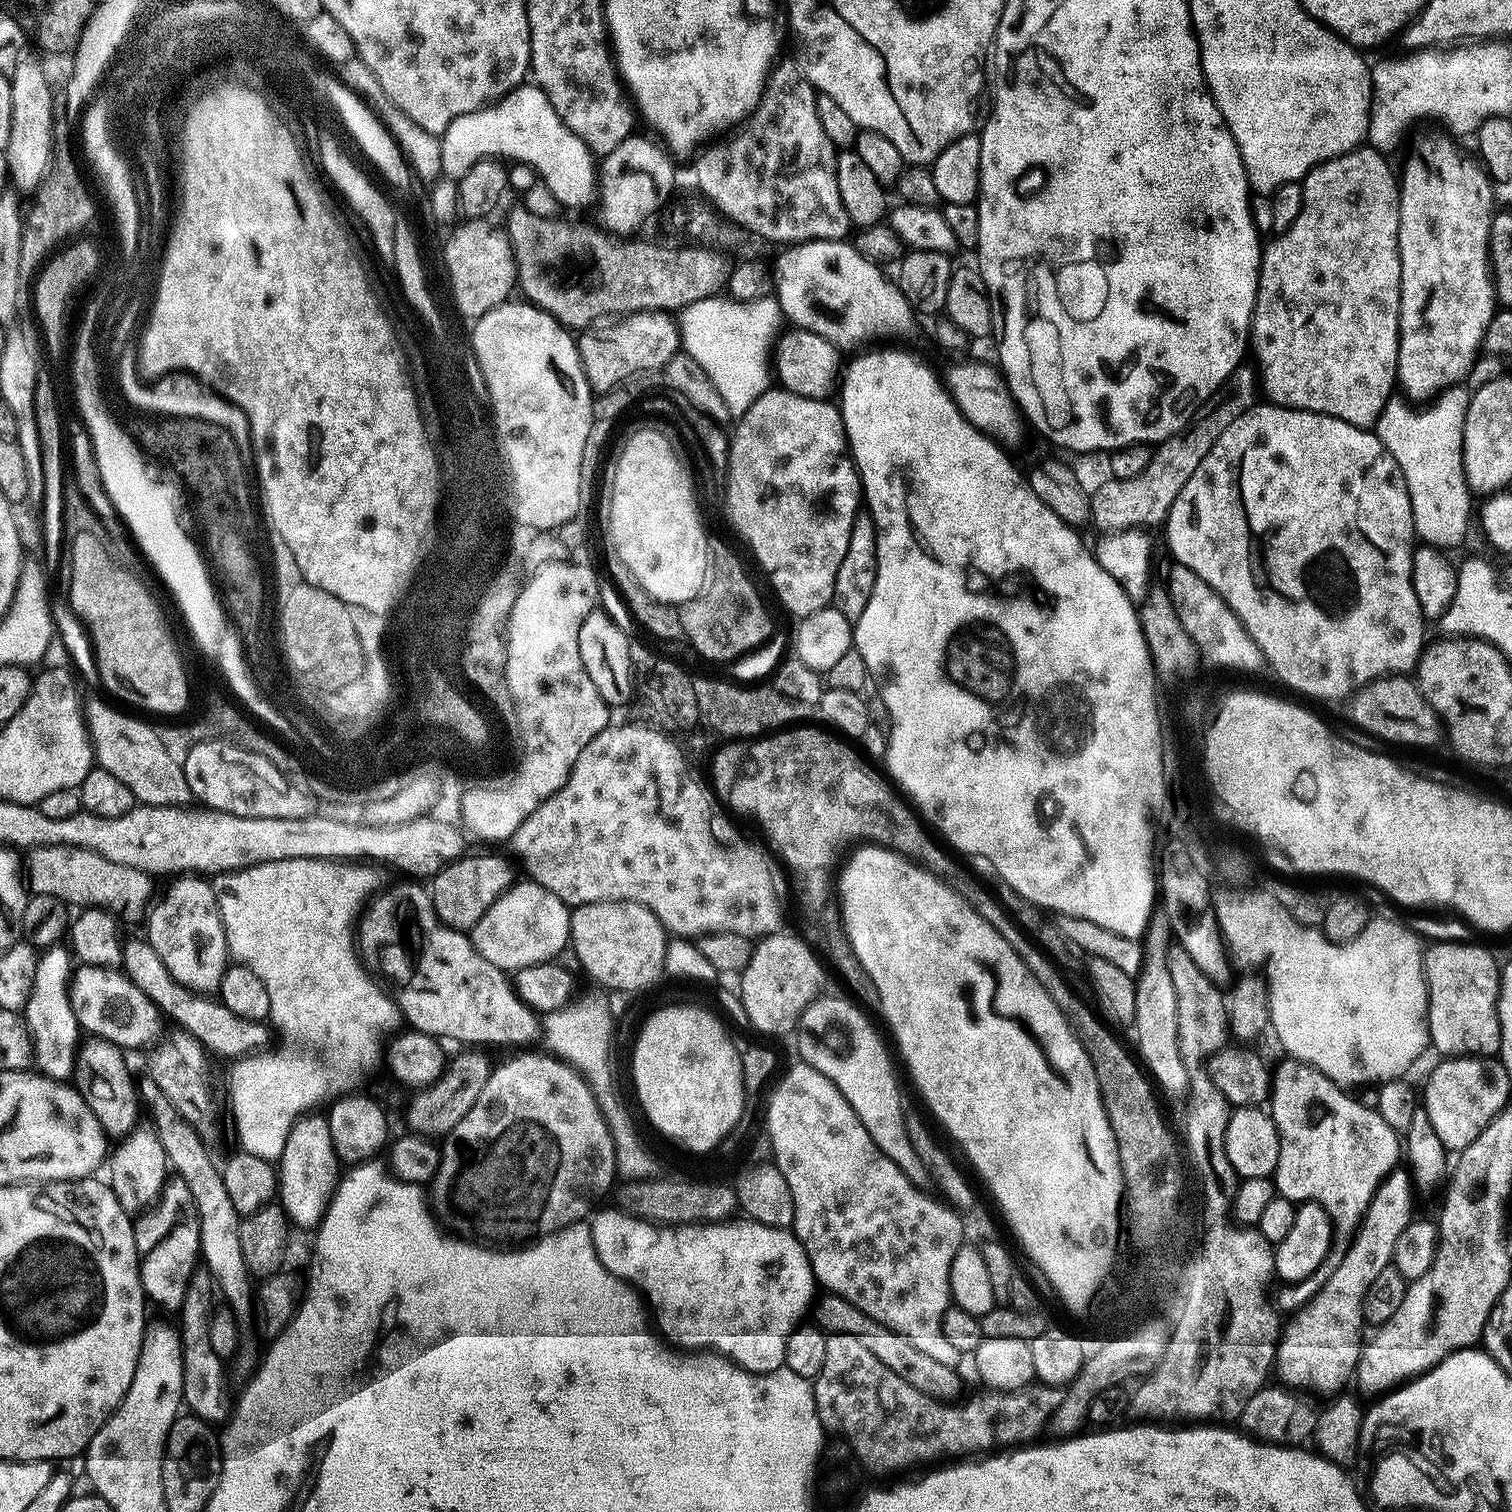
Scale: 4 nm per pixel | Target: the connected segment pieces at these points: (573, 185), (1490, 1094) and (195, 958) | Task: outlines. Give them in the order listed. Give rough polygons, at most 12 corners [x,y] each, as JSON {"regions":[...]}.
{"regions":[[[525,82],[454,118],[440,168],[528,164],[565,209],[598,192],[593,153]],[[1458,1056],[1429,1074],[1422,1107],[1460,1154],[1509,1103],[1496,1058]],[[180,874],[147,909],[158,958],[215,993],[230,962],[216,889]]]}

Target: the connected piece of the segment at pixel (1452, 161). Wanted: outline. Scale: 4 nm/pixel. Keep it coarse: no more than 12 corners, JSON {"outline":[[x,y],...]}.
{"outline":[[1447,131],[1400,181],[1413,401],[1461,383],[1498,308],[1493,181]]}

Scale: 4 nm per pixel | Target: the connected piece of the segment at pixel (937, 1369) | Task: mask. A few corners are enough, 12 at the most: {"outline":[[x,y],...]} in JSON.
{"outline":[[824,1294],[815,1327],[856,1336],[878,1362],[928,1396],[959,1386],[953,1365],[910,1338]]}

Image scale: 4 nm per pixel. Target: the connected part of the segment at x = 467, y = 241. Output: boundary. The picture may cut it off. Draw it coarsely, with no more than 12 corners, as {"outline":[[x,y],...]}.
{"outline":[[464,220],[444,244],[461,317],[479,318],[517,287],[503,227]]}

